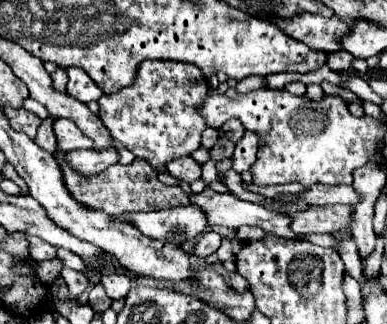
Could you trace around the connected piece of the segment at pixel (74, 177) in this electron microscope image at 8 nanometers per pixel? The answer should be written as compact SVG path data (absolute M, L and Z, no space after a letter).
M135 158L133 164L129 166L113 164L105 172L91 178L79 176L67 164L61 164L61 168L63 168L65 184L69 192L75 196L75 200L79 200L81 204L89 204L91 208L101 208L111 216L121 212L149 212L149 210L163 210L173 206L187 206L187 194L179 186L171 188L161 184L157 172L143 158Z

